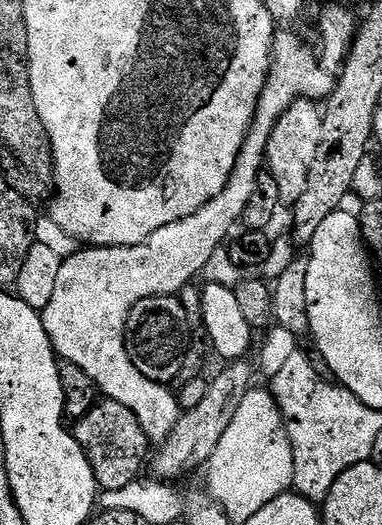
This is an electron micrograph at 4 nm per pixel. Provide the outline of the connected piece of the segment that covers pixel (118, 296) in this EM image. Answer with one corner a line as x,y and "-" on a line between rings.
276,31
275,45
271,47
271,69
225,190
189,218
161,226
161,230
143,244
120,248
87,246
79,250
83,252
64,259
57,273
53,299
49,306
41,309
45,334
49,334
49,342
60,361
81,366
106,399
121,402
121,406
129,406
129,410
137,414
137,422
141,422
152,445
158,446
166,440
177,426
181,409
176,393
168,385
155,384
145,378
129,358
127,319
133,306
145,298
178,296
185,285
196,279
198,272
199,275
206,273
209,258
224,247
223,239
230,234
231,227
243,219
245,202
249,202
253,185
264,171
269,138
279,119
298,100
326,101
336,83
336,69
322,64
297,33

